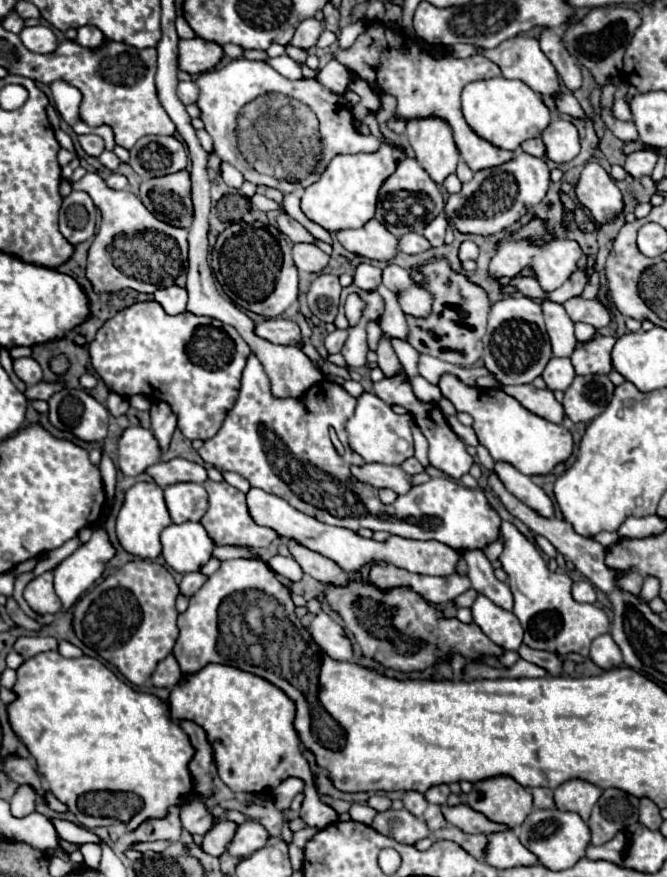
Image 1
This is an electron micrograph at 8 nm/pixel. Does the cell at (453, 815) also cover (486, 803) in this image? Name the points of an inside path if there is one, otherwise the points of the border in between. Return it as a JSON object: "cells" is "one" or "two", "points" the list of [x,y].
{"cells":"two","points":[[465,801],[467,805],[471,806],[471,809],[477,810],[479,813],[485,814],[491,821],[499,822],[503,825],[510,826],[512,830]]}

